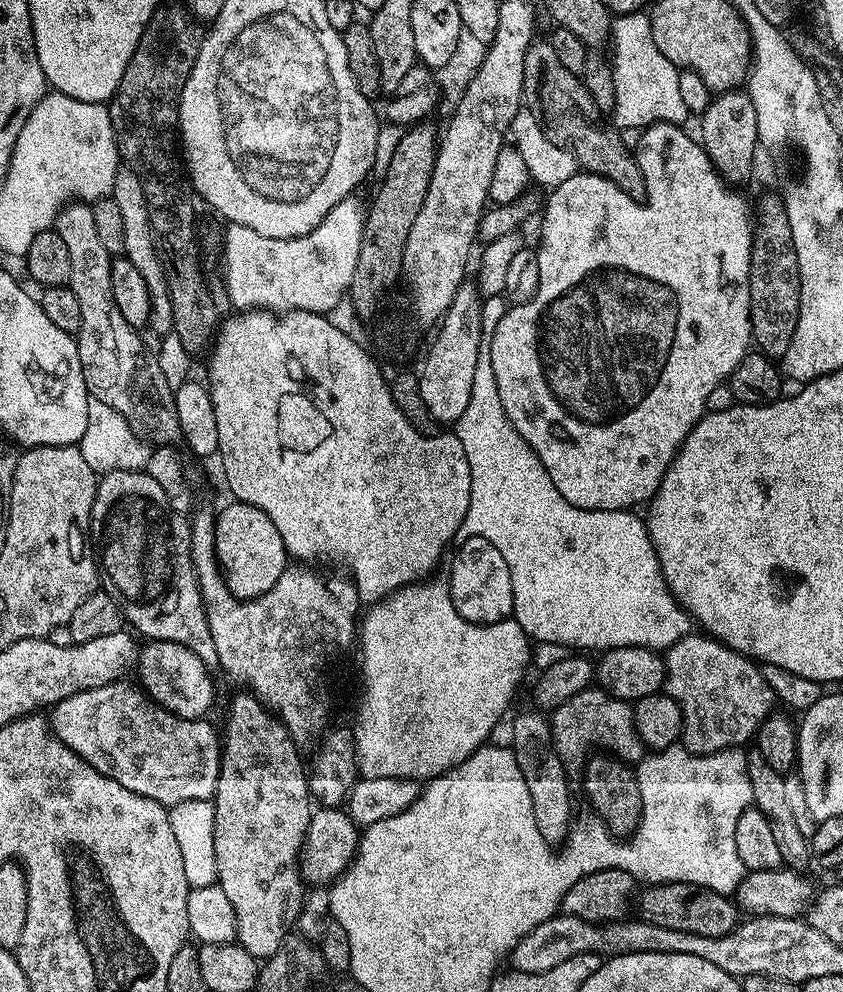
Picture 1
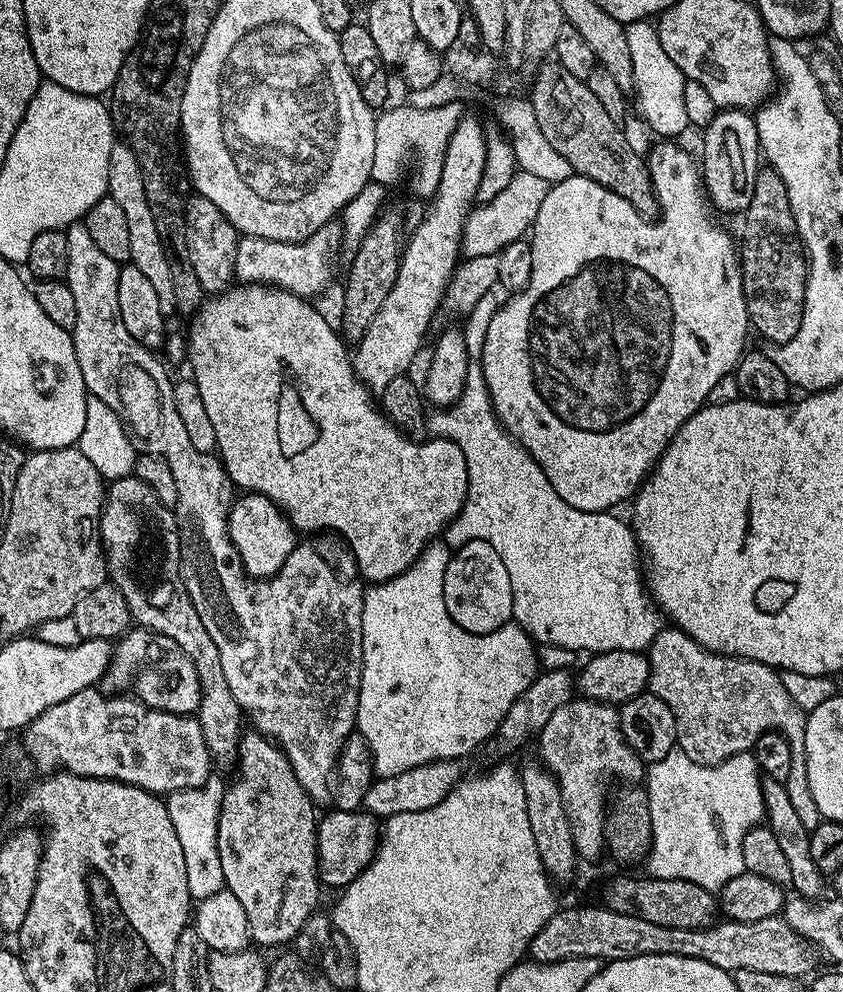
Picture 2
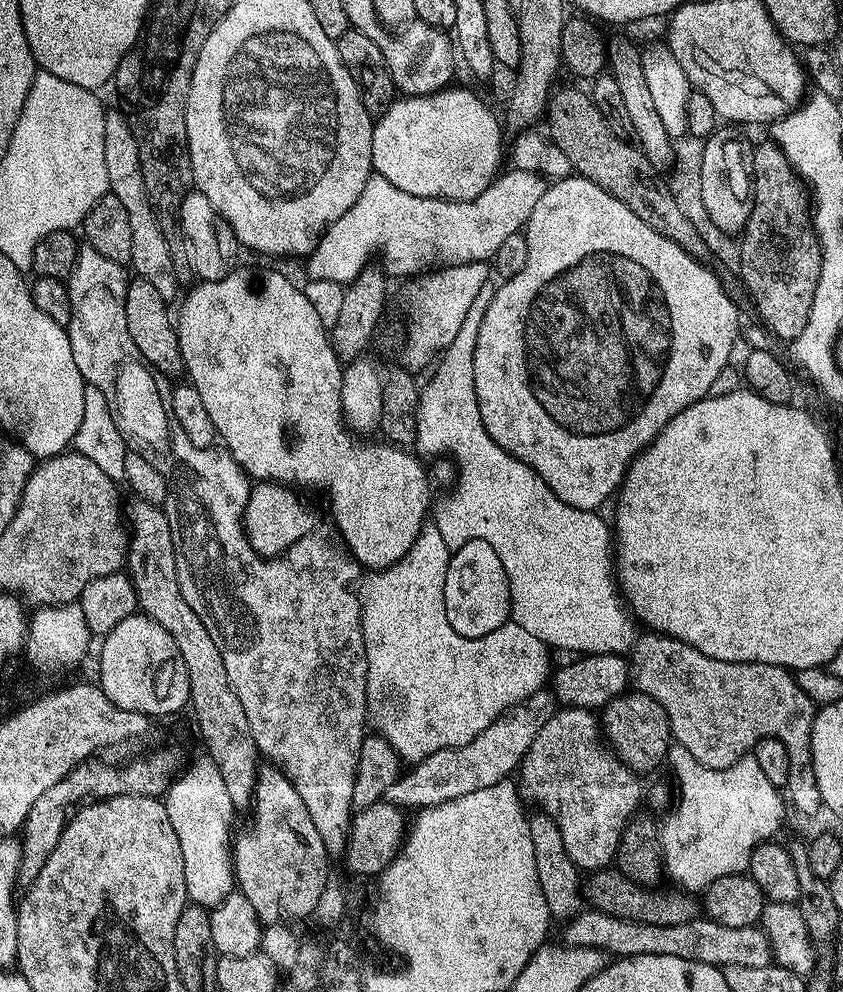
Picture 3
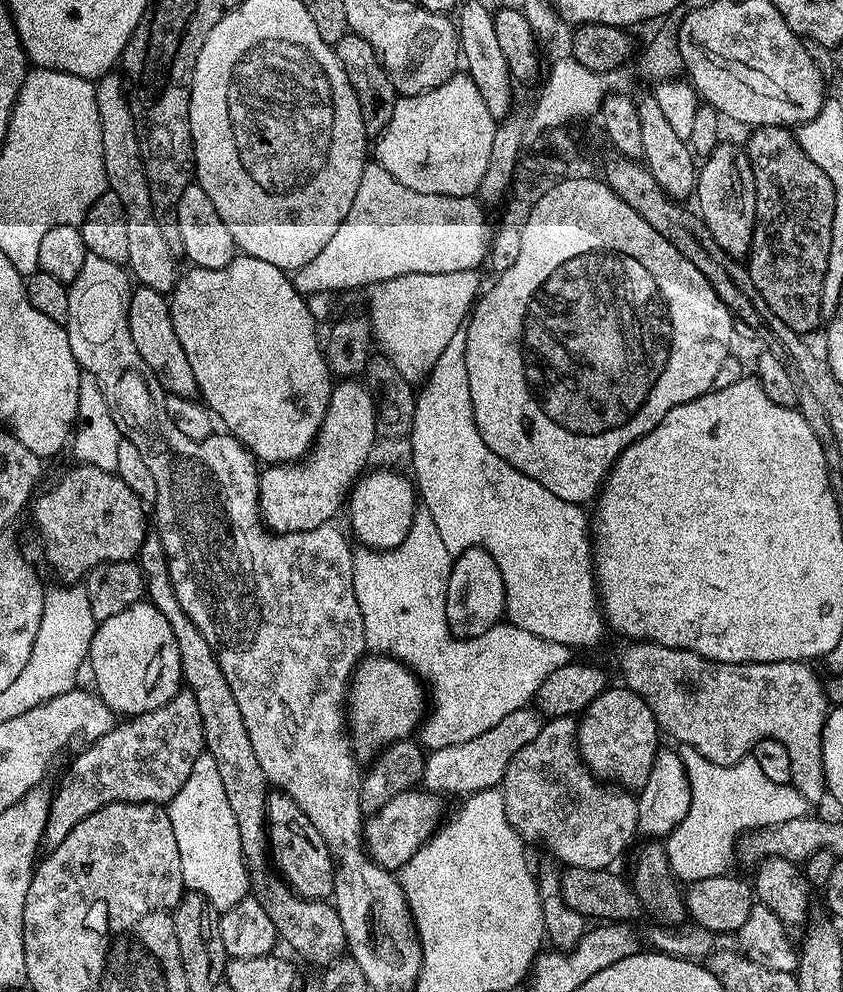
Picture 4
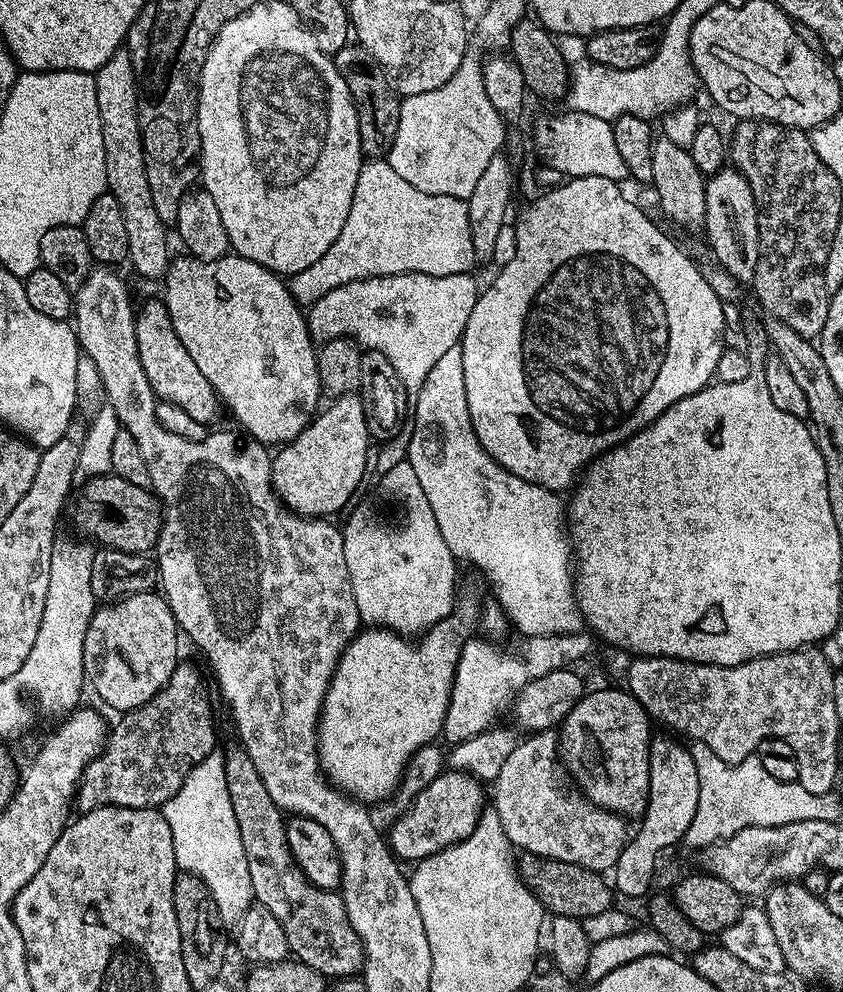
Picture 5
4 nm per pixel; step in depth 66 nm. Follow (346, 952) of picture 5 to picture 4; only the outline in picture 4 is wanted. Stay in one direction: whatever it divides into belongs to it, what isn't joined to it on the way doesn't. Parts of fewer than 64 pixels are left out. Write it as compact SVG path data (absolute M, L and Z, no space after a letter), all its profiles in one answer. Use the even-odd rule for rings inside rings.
M149 534L140 547L138 557L140 569L144 572L144 586L147 603L162 610L162 618L174 630L174 638L178 642L180 655L180 674L187 691L194 694L198 702L198 714L202 716L204 727L204 746L218 762L218 774L222 777L222 790L226 790L226 802L230 802L230 810L234 810L234 822L238 826L238 838L242 846L244 863L248 865L250 884L260 905L270 914L279 939L284 940L304 960L312 964L327 966L339 960L345 947L344 934L340 930L340 919L331 907L322 907L319 900L303 900L297 896L283 879L270 867L270 856L266 851L268 844L268 793L270 785L264 779L262 766L258 766L258 758L254 758L254 746L250 746L250 734L246 734L246 726L242 722L242 710L238 710L238 702L234 702L234 694L230 690L230 682L226 682L226 674L222 674L222 666L218 666L218 658L202 638L198 630L178 602L174 594L174 586L170 582L168 563L162 550L160 537Z

